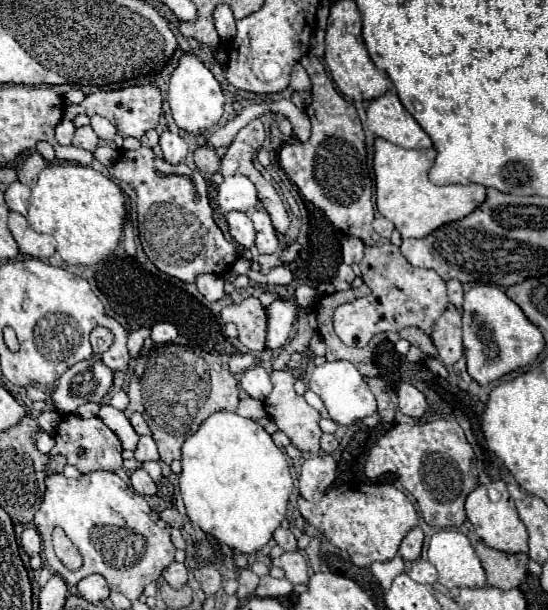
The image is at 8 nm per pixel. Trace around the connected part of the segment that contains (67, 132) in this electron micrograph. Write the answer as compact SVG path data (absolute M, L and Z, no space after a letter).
M62 119L62 121L58 123L58 127L56 127L56 141L58 141L60 145L72 145L74 131L76 131L74 123L72 123L70 119Z

